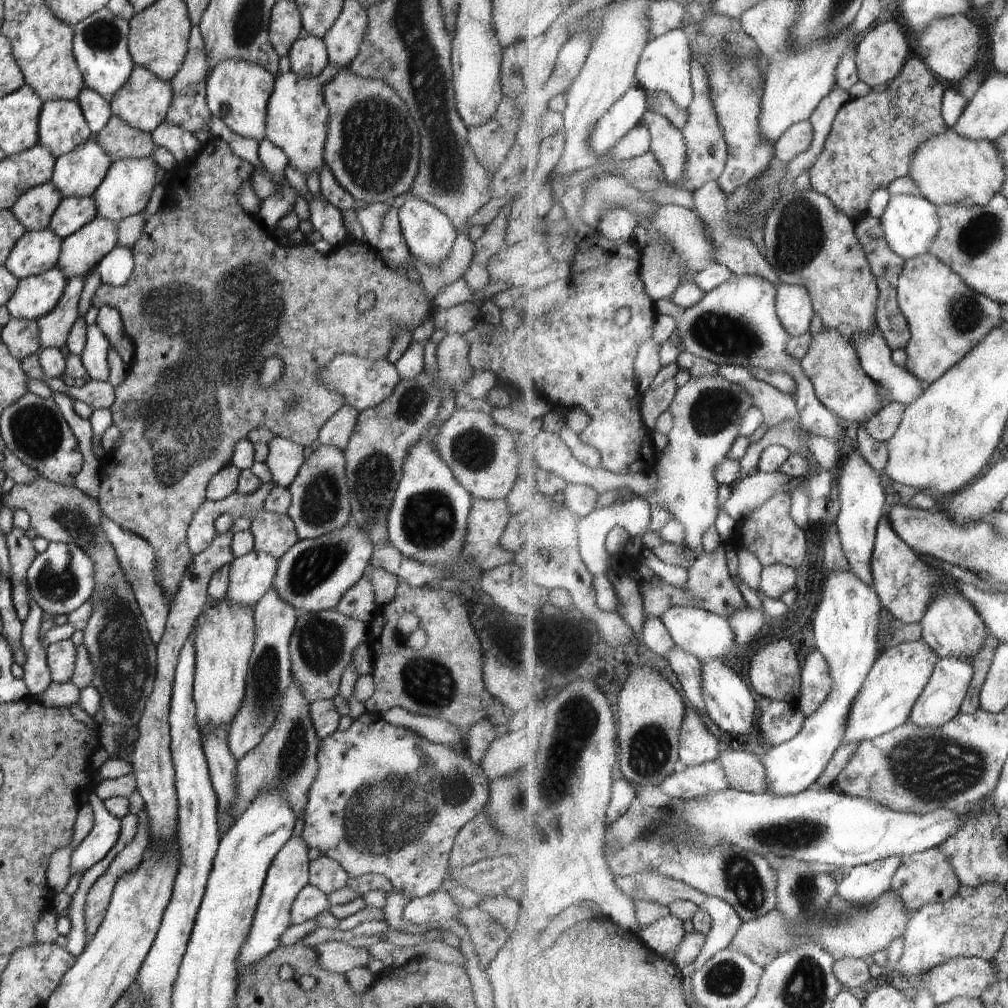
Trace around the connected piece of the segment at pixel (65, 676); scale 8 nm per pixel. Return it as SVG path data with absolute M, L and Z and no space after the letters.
M70 639L48 645L47 665L50 669L51 682L54 684L64 684L71 682L76 668L77 647Z

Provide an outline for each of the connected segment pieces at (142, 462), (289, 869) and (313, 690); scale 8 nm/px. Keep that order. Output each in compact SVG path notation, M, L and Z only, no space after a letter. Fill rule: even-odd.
M212 137L208 142L205 142L198 150L192 164L175 166L172 172L175 174L172 176L170 183L165 186L167 196L163 201L162 208L152 218L148 218L146 226L142 228L142 236L138 238L138 242L134 244L134 248L131 250L132 258L134 258L134 268L132 268L132 274L130 274L128 282L120 287L110 286L110 284L102 282L102 286L96 290L96 294L92 298L92 304L96 308L109 306L118 310L122 317L123 330L133 344L133 360L128 366L128 376L120 386L114 388L114 404L110 406L113 424L119 428L122 434L122 444L118 446L118 450L107 452L106 456L102 457L101 481L97 501L112 522L118 524L122 530L144 538L154 548L156 578L158 578L158 586L166 594L168 607L172 606L172 600L174 600L174 594L178 592L180 580L188 572L188 566L192 563L193 554L190 552L187 542L187 528L190 520L192 520L194 512L207 499L206 488L208 482L212 480L212 476L218 470L222 470L224 466L231 464L232 453L236 444L240 440L244 440L250 430L266 426L275 435L284 436L286 440L290 440L290 442L294 442L294 444L298 444L298 446L309 451L310 446L319 436L320 429L345 405L342 396L338 396L336 392L332 392L324 386L324 382L320 380L320 370L324 366L328 366L339 354L352 354L371 361L386 359L396 330L406 328L406 330L414 332L421 327L428 327L430 321L430 304L428 304L428 298L424 294L422 281L408 280L406 276L398 276L383 260L381 254L366 242L347 239L346 242L333 247L328 254L320 254L320 252L314 250L310 242L286 246L278 244L273 235L268 234L260 226L260 222L252 216L248 216L242 210L242 206L238 204L236 192L250 178L253 171L252 164L234 155L226 141L218 137ZM368 292L374 294L374 306L366 312L360 312L356 305L358 300ZM272 356L283 359L283 376L280 380L276 380L270 388L262 388L260 382L258 382L258 376L260 376L260 370L262 370L262 364L266 362L266 358L272 358ZM126 400L138 400L140 410L136 412L134 418L126 418L122 414L122 406L126 404Z
M302 835L294 836L294 838L290 837L290 840L286 842L286 846L278 852L276 858L272 861L266 880L264 880L264 886L262 886L262 894L260 894L260 902L256 906L256 914L254 914L254 920L252 920L252 926L250 926L250 934L248 934L246 942L242 944L240 954L238 954L236 966L238 966L238 980L240 983L246 966L262 960L272 950L276 950L282 944L280 942L282 934L292 926L292 918L290 918L292 904L294 904L299 892L308 885L310 862L308 850L309 848L306 846Z
M323 610L320 612L301 612L299 613L294 632L290 636L290 674L291 678L298 682L304 698L311 704L314 701L330 700L339 694L340 680L346 666L352 660L352 652L362 643L367 643L367 630L369 625L364 622L354 620L340 614L334 610Z

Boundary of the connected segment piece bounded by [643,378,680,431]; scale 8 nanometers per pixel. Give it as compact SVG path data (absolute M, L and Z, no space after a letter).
M676 378L664 382L662 386L656 388L656 390L648 390L643 395L643 413L646 415L647 425L651 429L657 431L658 420L662 414L670 411L678 391L680 384Z

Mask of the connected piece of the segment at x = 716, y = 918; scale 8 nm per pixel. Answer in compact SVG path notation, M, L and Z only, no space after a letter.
M708 896L708 900L701 908L712 916L713 927L712 932L707 936L703 951L693 962L697 970L704 968L704 965L708 964L708 961L712 960L718 952L728 949L734 936L745 923L738 910L724 898Z

